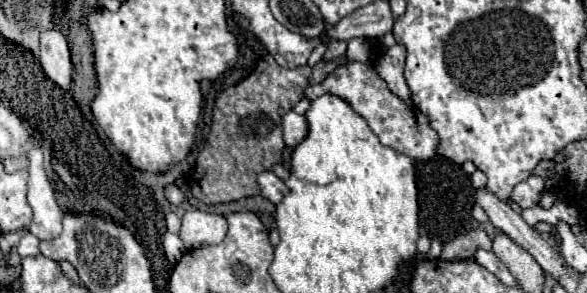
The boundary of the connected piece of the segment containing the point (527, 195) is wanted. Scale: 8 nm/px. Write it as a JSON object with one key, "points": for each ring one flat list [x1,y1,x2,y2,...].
{"points":[[529,176,527,180,519,182,511,194,511,200,515,200,521,208,531,208,539,204,541,196,545,192,545,182,541,176]]}

